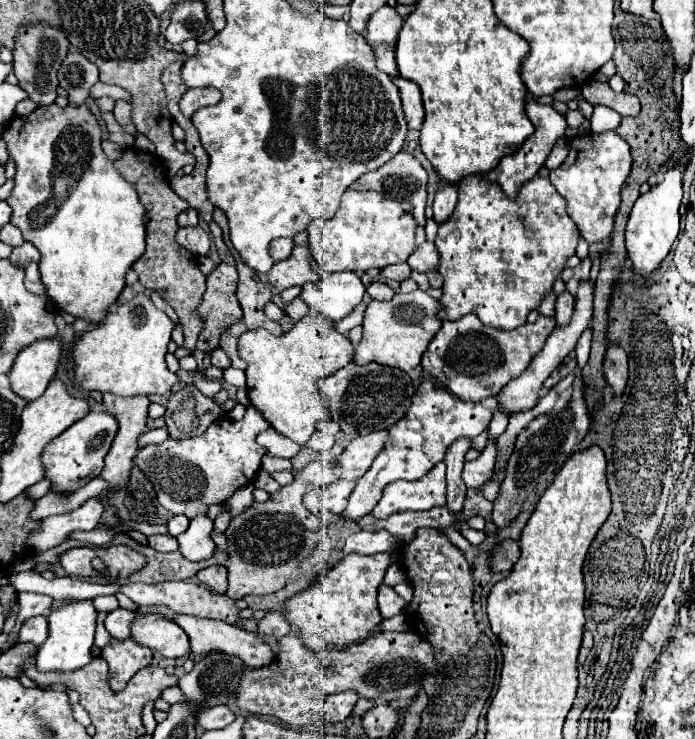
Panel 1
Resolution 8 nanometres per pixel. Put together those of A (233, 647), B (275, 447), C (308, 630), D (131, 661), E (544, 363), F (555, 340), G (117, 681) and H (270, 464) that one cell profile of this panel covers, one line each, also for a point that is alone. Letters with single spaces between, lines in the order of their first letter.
A
B
C
D G
E F
H

